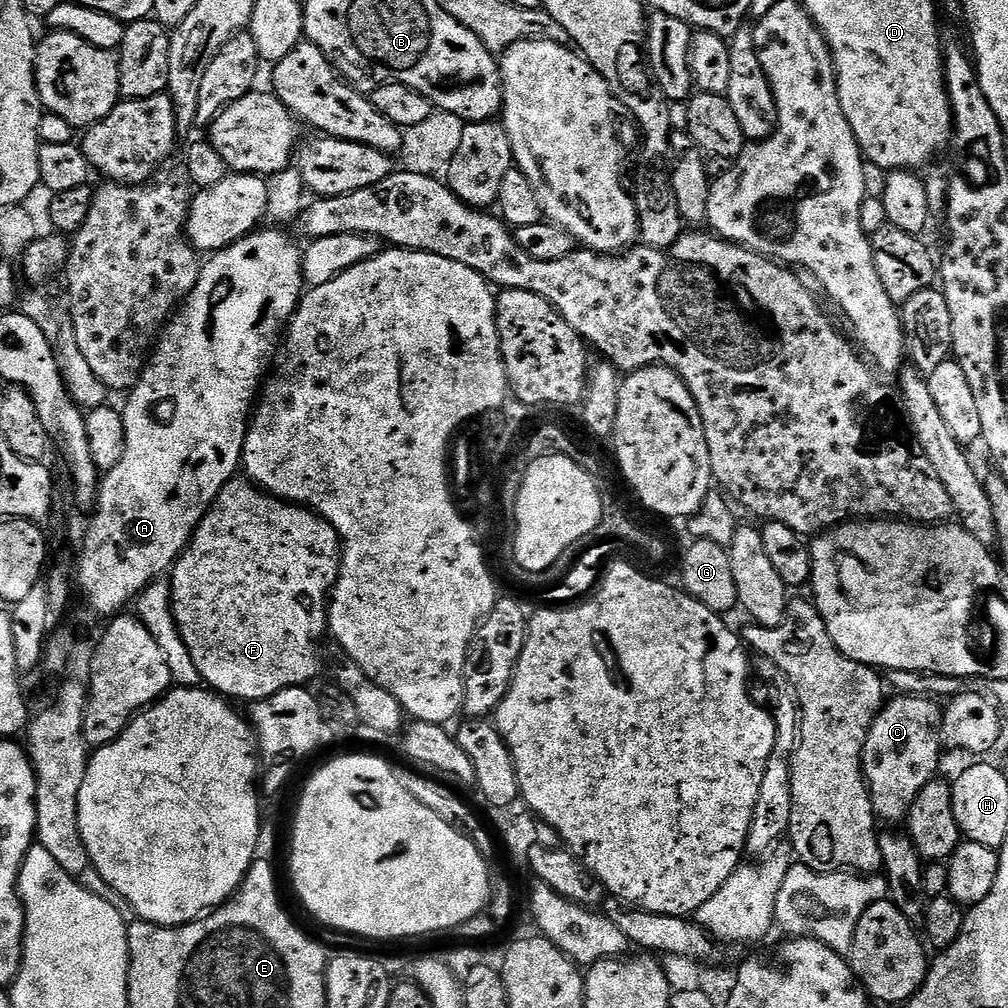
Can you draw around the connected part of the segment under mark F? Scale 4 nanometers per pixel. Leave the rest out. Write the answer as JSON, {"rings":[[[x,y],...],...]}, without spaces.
{"rings":[[[236,478],[228,483],[218,493],[216,501],[209,508],[207,514],[200,519],[196,533],[192,535],[187,548],[180,553],[180,559],[170,569],[172,617],[176,620],[177,630],[180,632],[180,638],[186,646],[186,650],[190,652],[190,658],[194,660],[194,666],[198,668],[201,681],[211,691],[225,698],[231,698],[233,701],[248,700],[247,702],[265,700],[287,688],[299,688],[307,685],[309,683],[307,680],[314,679],[320,672],[320,648],[316,643],[326,636],[328,627],[326,605],[339,570],[336,531],[326,521],[320,519],[319,515],[303,505],[277,500],[263,489],[257,488],[255,484],[245,482],[243,479]]]}

